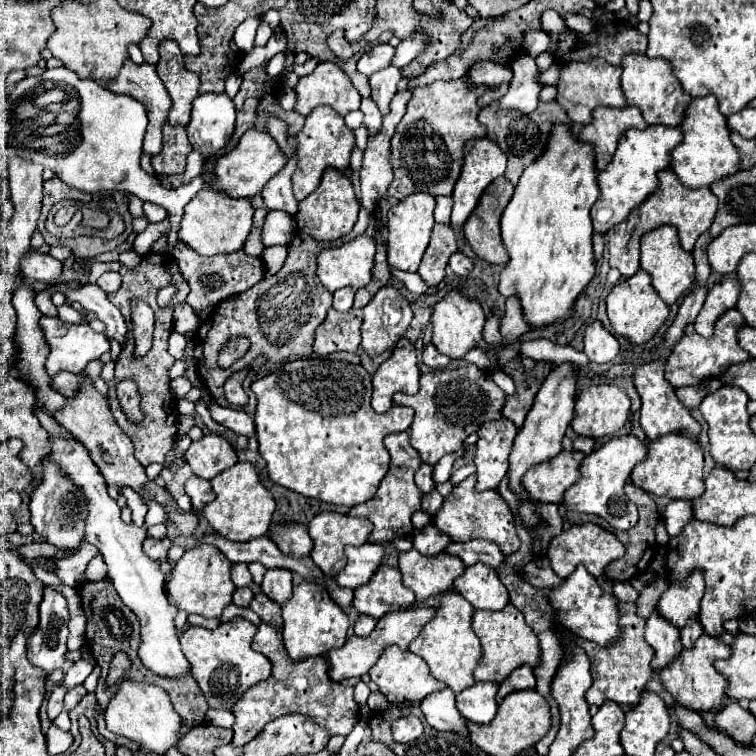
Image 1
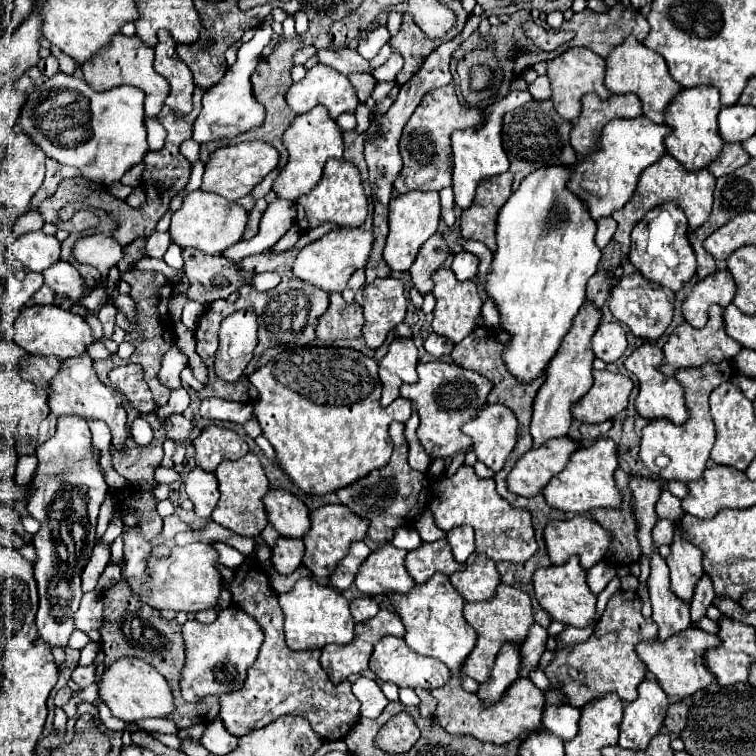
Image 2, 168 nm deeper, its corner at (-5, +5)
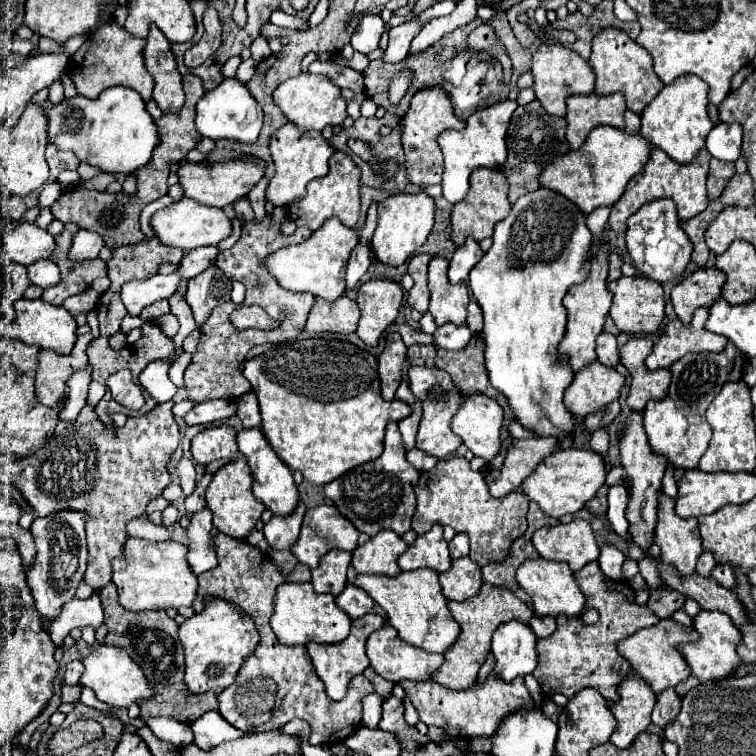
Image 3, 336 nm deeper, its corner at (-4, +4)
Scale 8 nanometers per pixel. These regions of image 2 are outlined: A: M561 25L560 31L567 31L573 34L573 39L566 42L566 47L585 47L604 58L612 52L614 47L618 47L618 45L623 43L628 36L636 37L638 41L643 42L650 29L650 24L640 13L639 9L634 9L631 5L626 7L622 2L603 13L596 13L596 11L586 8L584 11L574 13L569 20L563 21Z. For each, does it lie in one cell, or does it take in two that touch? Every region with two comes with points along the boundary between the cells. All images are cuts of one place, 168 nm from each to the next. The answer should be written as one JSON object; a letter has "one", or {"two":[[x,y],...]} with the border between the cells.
{"A":"one"}

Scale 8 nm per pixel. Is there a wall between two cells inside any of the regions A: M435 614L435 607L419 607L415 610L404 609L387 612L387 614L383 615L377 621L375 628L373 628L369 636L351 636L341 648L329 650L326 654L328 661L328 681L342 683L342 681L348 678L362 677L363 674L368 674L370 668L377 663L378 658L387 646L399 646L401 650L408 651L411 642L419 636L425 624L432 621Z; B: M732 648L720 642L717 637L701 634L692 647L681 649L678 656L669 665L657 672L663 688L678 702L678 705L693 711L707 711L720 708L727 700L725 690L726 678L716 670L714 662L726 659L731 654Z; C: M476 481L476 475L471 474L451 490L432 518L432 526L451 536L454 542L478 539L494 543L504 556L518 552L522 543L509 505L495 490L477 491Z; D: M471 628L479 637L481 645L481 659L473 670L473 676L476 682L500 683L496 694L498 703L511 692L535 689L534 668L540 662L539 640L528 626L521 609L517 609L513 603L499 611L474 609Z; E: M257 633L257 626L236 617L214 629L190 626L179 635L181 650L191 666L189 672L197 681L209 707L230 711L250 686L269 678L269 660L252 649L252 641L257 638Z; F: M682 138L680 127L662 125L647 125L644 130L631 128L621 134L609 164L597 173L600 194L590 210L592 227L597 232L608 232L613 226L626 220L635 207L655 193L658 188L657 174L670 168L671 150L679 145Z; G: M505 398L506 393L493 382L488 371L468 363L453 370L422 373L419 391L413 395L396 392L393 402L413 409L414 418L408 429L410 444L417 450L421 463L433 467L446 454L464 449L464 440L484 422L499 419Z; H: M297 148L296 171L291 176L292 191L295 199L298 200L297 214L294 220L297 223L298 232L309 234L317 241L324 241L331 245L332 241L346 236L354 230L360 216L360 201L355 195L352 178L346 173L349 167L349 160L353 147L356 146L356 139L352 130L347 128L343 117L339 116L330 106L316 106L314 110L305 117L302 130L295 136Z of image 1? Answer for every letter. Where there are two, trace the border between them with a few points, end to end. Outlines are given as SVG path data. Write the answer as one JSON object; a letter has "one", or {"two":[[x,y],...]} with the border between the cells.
{"A":"one","B":"one","C":"one","D":{"two":[[533,669],[527,663],[522,663],[499,682]]},"E":"one","F":"one","G":"one","H":{"two":[[345,172],[329,166],[322,173],[320,182],[316,187],[298,201]]}}

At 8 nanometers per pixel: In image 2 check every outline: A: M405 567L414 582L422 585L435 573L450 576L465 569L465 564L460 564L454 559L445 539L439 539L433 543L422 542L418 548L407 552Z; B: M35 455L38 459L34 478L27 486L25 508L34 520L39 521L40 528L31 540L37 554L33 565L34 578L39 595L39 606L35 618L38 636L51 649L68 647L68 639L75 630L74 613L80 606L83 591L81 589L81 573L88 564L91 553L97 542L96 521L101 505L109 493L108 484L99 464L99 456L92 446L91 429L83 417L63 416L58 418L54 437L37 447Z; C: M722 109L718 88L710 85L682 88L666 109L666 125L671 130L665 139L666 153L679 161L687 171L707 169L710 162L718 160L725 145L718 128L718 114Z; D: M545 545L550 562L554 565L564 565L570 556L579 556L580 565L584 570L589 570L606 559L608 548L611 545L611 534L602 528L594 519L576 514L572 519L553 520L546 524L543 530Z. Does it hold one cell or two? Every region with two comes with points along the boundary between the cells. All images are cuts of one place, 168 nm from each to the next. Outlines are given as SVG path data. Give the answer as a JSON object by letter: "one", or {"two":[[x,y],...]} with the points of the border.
{"A":"one","B":"one","C":"one","D":"one"}

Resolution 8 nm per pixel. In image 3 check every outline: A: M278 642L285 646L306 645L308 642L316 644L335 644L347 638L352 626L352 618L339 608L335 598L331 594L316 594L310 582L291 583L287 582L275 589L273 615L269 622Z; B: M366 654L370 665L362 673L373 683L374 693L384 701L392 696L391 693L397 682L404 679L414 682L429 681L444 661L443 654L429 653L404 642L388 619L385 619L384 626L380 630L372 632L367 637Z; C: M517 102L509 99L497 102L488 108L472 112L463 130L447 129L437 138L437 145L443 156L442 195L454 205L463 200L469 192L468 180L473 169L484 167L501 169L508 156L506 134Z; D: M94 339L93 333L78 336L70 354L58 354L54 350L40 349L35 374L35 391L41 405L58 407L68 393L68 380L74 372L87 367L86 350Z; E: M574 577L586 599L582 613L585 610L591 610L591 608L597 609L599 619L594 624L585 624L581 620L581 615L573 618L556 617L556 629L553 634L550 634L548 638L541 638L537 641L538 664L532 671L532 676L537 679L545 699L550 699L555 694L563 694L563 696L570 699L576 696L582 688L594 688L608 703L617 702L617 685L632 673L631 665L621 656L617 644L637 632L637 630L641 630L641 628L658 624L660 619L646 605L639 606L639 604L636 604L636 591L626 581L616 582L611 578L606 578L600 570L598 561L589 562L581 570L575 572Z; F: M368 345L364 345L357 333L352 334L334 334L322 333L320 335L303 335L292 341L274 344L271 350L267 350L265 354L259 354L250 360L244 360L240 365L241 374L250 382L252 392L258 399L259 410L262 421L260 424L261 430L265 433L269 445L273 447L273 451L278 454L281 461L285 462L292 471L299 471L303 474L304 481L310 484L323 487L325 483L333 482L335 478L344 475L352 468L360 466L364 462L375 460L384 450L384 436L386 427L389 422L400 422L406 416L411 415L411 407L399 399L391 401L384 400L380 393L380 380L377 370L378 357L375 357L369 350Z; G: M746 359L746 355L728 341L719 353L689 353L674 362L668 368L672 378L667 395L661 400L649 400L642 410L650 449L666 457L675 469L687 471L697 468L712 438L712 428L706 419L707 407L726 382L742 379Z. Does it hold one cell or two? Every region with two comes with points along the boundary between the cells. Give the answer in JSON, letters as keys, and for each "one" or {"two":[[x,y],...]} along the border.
{"A":"one","B":{"two":[[369,665],[376,673],[396,682]]},"C":"one","D":"one","E":"one","F":"one","G":"one"}

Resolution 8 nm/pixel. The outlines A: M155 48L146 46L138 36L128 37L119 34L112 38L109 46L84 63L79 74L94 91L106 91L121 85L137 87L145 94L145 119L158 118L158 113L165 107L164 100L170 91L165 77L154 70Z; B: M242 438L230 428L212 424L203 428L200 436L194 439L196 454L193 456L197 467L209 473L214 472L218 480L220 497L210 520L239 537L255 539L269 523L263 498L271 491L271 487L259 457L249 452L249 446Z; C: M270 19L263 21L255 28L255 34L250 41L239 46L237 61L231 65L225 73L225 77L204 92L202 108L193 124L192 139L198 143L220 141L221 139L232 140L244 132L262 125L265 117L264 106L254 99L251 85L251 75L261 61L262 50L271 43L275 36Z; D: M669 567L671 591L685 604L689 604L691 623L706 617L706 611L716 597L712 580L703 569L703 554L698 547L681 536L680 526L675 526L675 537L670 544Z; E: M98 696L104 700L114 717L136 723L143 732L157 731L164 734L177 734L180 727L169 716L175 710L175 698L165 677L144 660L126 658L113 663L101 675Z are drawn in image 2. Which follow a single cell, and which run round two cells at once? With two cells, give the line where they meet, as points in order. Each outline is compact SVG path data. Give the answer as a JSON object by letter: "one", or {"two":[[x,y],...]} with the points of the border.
{"A":"one","B":{"two":[[248,452],[238,458],[224,460],[212,471]]},"C":"one","D":{"two":[[705,574],[695,584],[689,604]]},"E":{"two":[[167,718],[163,716],[149,716],[141,718],[136,723]]}}

